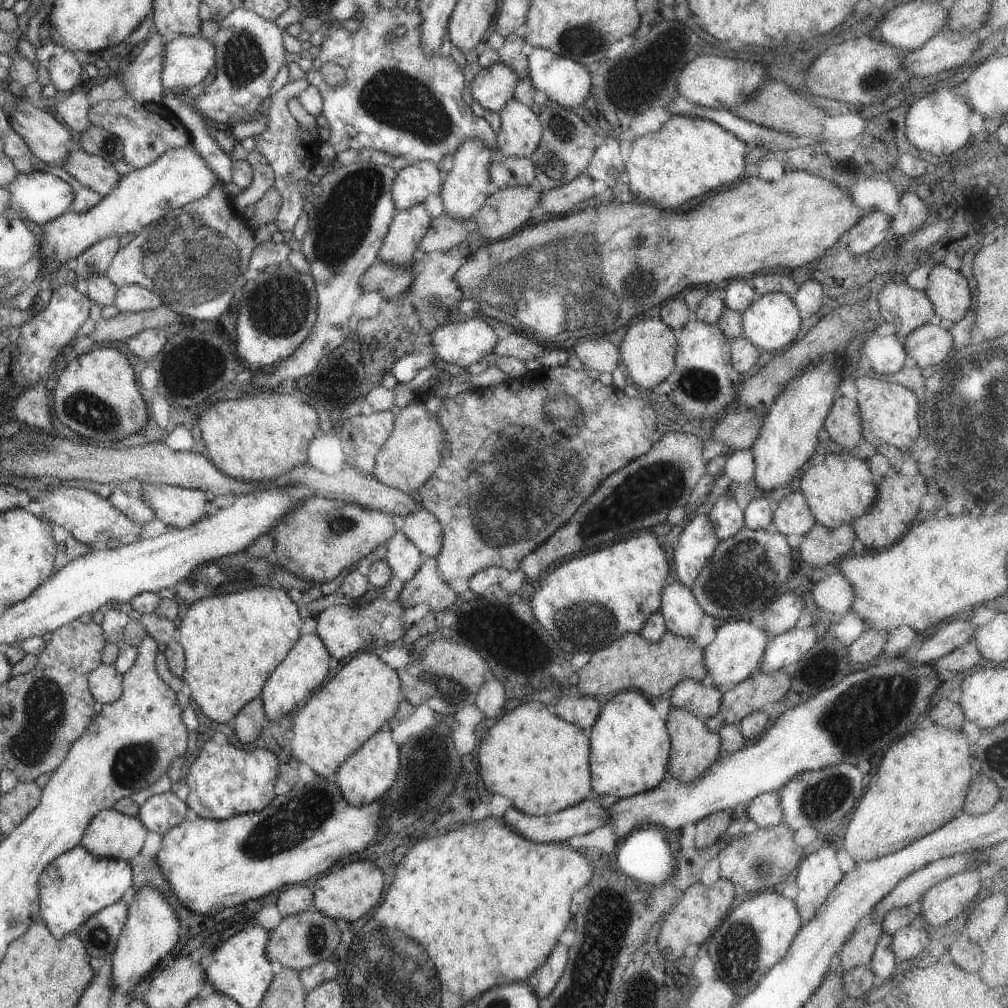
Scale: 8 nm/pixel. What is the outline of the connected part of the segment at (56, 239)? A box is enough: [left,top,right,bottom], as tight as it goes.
[33,144,216,276]

